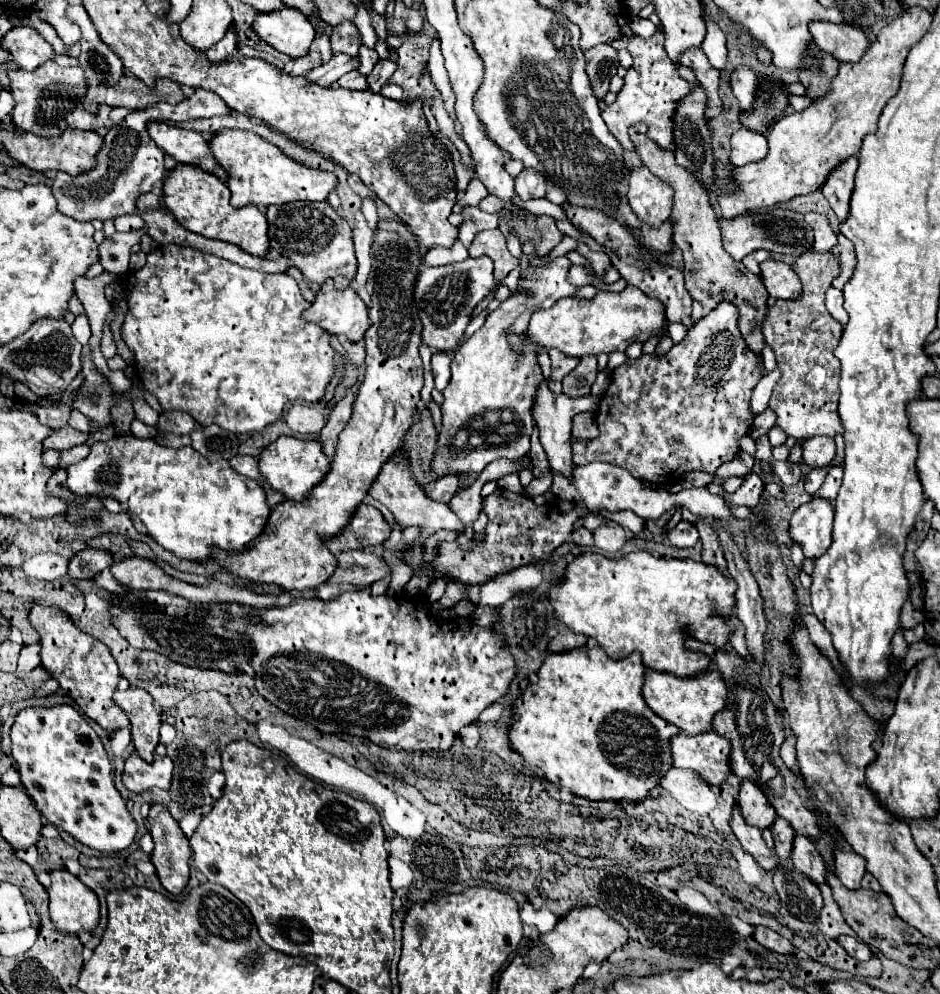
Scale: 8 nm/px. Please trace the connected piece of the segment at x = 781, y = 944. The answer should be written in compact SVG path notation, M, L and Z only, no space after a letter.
M755 926L753 928L753 938L761 946L765 946L767 950L773 950L773 952L779 952L779 954L791 954L791 950L793 950L793 944L787 938L779 936L777 932L773 932L767 926Z

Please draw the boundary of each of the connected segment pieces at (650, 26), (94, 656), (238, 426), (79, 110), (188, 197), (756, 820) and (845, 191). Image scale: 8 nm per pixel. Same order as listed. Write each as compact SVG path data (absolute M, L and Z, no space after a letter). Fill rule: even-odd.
M633 16L631 22L629 22L629 26L631 26L631 30L633 30L637 36L641 36L641 38L651 38L651 36L655 36L655 34L659 32L659 28L657 28L653 22L643 20L643 18L639 18L639 16Z
M33 606L29 612L29 620L41 636L41 662L45 670L59 682L63 692L75 700L83 714L87 714L103 730L109 732L129 728L129 718L111 698L119 682L119 668L109 648L97 638L81 632L61 608Z
M169 244L169 246L161 246L155 252L151 252L147 256L147 264L137 270L131 272L125 280L125 290L127 290L127 314L125 314L125 322L121 328L121 336L125 340L125 344L133 350L135 354L135 366L137 366L137 374L141 378L141 382L145 384L145 390L151 392L163 406L163 410L181 410L191 414L201 426L211 426L217 424L221 428L227 428L229 432L235 434L253 434L263 430L267 424L273 424L275 420L279 420L283 416L283 410L299 400L299 402L317 402L323 392L325 386L329 384L335 366L333 366L333 348L329 346L329 334L325 330L321 330L317 324L307 322L303 318L303 310L309 308L309 302L301 296L299 286L293 278L289 278L287 274L267 274L267 272L257 272L257 270L245 270L229 260L221 260L213 254L205 254L205 252L197 252L189 246L177 246L177 244Z
M49 60L41 64L39 68L27 72L27 70L11 70L11 94L15 98L15 108L11 112L11 118L15 126L21 130L27 130L37 136L57 136L65 128L81 128L81 130L101 130L111 128L109 120L109 106L101 106L97 114L89 114L79 102L85 98L85 76L79 66L63 68L57 62Z
M177 164L173 170L169 170L163 182L163 204L183 228L195 234L237 244L239 248L243 248L253 256L267 254L269 238L265 214L253 204L233 208L229 204L229 188L215 174L209 174L197 166Z
M751 780L741 782L737 806L745 818L747 824L753 824L755 828L769 828L775 822L775 810L769 804L767 796L759 786L755 786Z
M851 156L847 162L841 162L831 174L829 180L825 180L821 192L829 200L831 208L835 210L837 218L843 222L849 214L849 200L853 192L853 176L857 170L857 158Z

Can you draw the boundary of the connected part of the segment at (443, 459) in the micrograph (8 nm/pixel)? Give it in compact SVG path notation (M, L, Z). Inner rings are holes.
M553 260L535 270L523 270L519 290L533 292L533 298L527 298L521 292L509 296L455 352L451 362L451 380L443 390L443 422L431 462L433 480L449 474L479 474L497 458L519 460L529 452L529 438L533 432L531 404L541 382L541 368L535 358L539 346L525 342L525 352L515 356L505 334L525 334L529 318L535 310L549 308L559 298L573 296L575 286L567 282L569 266L571 262Z

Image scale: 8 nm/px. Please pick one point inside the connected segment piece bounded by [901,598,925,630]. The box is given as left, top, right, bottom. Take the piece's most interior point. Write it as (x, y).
(910, 616)

